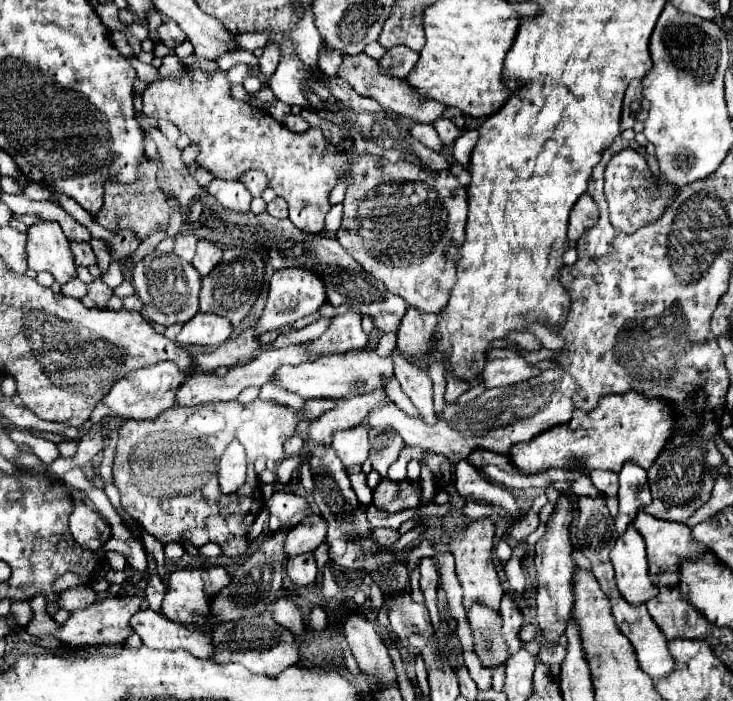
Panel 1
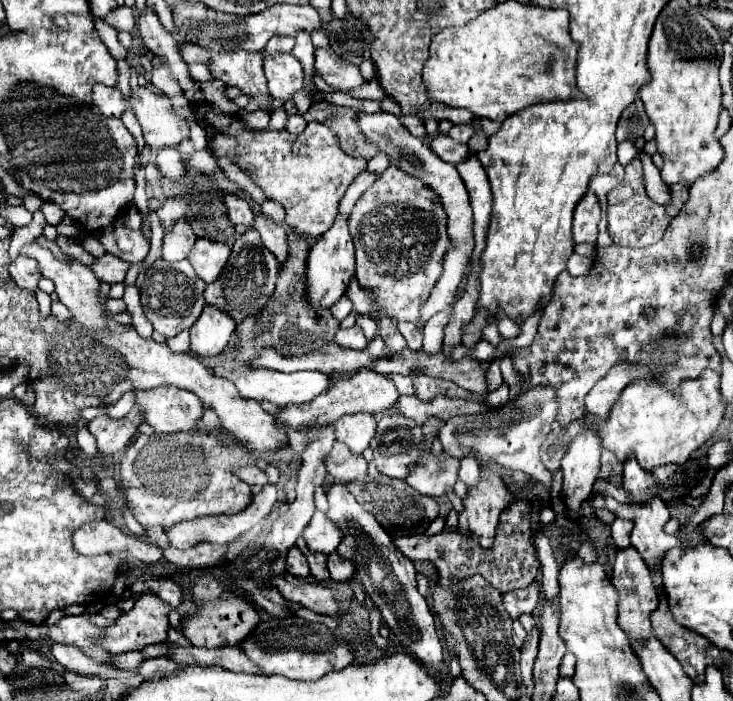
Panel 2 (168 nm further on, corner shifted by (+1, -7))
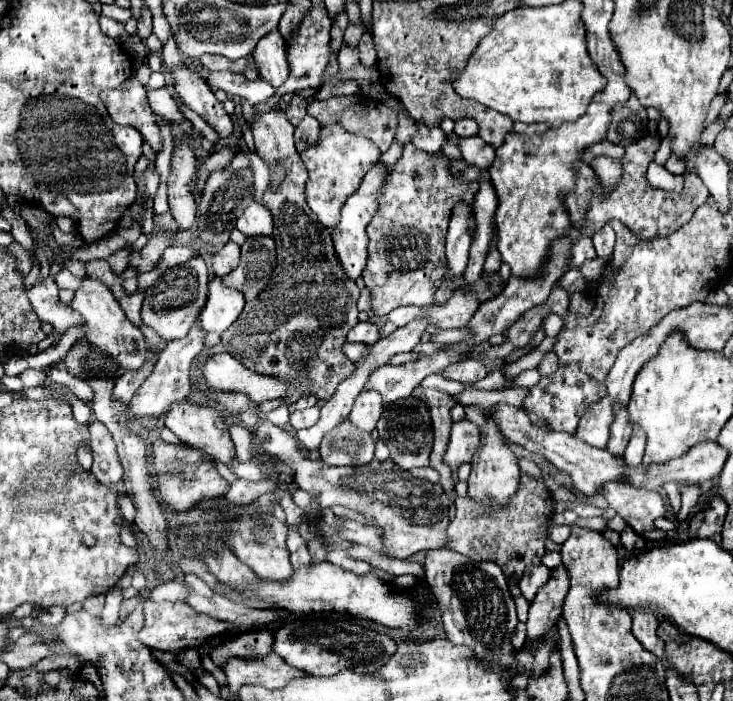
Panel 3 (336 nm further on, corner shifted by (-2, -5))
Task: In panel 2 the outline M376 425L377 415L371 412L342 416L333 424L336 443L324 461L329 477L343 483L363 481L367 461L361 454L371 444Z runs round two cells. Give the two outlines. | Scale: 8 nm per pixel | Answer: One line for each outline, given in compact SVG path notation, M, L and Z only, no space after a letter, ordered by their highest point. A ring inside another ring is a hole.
M361 412L342 416L333 424L336 442L349 447L353 455L361 455L371 444L377 425L377 415Z
M336 442L332 445L324 465L329 477L338 482L359 482L367 476L367 461L362 455L353 455L343 443Z

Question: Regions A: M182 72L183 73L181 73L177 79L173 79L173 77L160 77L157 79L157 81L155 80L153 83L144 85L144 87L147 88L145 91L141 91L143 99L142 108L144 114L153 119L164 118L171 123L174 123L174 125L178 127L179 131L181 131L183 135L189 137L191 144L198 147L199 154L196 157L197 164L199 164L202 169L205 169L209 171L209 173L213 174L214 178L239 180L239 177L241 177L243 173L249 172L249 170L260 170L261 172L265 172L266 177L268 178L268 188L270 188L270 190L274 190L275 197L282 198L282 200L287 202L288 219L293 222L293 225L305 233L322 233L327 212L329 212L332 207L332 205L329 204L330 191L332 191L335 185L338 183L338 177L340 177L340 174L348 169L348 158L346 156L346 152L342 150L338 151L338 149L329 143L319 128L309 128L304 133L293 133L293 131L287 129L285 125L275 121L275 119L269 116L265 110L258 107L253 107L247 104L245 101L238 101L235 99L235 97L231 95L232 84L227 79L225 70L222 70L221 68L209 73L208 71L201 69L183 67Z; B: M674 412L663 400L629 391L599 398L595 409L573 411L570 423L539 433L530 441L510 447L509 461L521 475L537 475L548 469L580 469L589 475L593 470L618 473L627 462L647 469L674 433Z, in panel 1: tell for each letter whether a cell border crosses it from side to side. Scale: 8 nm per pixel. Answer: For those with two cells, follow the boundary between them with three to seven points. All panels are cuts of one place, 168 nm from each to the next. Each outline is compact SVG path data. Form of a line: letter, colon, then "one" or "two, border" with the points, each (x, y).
A: one
B: one

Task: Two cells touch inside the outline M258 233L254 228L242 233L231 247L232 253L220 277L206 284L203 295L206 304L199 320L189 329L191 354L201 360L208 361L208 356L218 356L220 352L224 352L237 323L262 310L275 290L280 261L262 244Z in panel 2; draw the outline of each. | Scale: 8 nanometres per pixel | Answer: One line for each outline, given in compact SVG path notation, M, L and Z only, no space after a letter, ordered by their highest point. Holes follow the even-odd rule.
M250 228L241 234L242 236L231 247L232 253L220 277L206 284L204 290L206 304L229 314L237 323L266 306L278 281L280 261L276 260L276 256L262 244L258 233L257 229Z
M205 304L199 320L190 329L191 354L208 361L208 356L218 356L226 350L237 322L219 308Z

